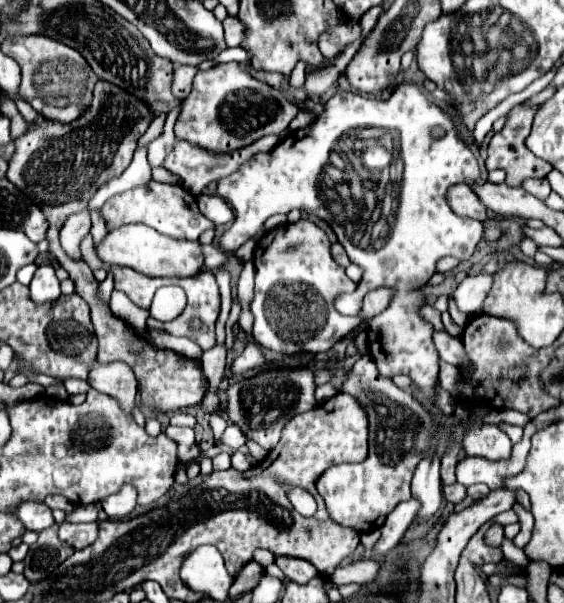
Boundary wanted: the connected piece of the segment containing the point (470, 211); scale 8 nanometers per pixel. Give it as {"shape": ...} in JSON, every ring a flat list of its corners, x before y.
{"shape":[[460,183,458,187,450,189,448,203,450,203,452,211,462,215,462,217,472,217,472,219,478,219,478,221,486,221,488,219,488,215,486,215,488,209,478,199,474,189,470,185,466,185,466,183]]}

